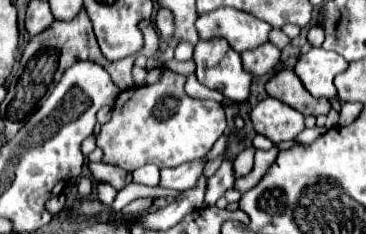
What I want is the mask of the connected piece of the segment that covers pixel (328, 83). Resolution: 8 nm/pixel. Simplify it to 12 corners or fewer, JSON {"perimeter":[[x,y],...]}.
{"perimeter":[[311,48],[295,74],[313,96],[335,98],[333,78],[349,66],[337,52]]}

